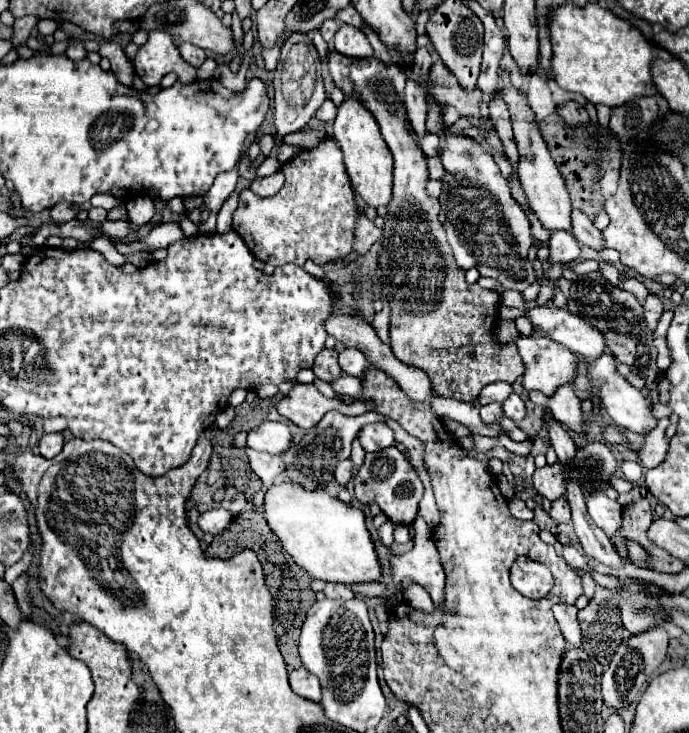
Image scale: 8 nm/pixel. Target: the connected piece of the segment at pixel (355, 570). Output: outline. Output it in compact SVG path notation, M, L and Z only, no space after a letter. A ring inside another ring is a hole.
M292 481L276 483L264 495L264 515L284 551L314 579L350 585L380 577L380 563L366 529L364 513L328 495L324 489L310 491Z

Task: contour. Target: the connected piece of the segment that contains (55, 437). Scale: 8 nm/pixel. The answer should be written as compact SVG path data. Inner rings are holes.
M46 433L38 439L38 451L42 457L52 459L62 451L64 443L66 443L66 437L62 433Z

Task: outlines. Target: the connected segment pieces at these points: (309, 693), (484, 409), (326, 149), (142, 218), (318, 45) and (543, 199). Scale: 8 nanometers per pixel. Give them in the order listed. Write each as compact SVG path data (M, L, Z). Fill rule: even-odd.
M306 667L292 669L292 671L288 673L288 679L290 679L292 691L294 691L296 695L320 703L320 683L318 683L318 677L314 677Z
M493 402L481 407L480 417L483 423L490 424L496 421L497 416L501 412L503 412L502 403Z
M326 139L314 149L300 151L282 167L286 183L274 197L262 199L256 193L240 193L232 229L244 239L256 259L268 265L304 265L308 259L326 265L352 253L356 197L350 187L342 151L336 141Z
M138 195L138 197L130 199L128 205L126 205L126 209L128 209L128 221L134 227L146 225L154 217L154 213L156 213L154 201L148 195Z
M316 30L312 32L311 38L313 40L313 44L315 48L317 49L317 52L322 60L326 60L327 56L330 52L330 46L328 43L326 43L320 33L320 30Z
M500 69L500 77L502 77L502 99L506 101L508 109L510 109L510 117L512 117L512 125L514 125L514 139L518 143L518 151L520 151L520 165L518 165L518 175L522 181L522 187L526 191L528 197L528 205L530 209L536 213L536 217L542 221L542 225L550 231L570 231L572 223L570 223L570 197L564 185L564 179L556 167L556 163L550 157L550 151L538 131L538 125L534 121L534 113L526 103L526 97L520 89L516 89L510 83L510 75L508 71Z

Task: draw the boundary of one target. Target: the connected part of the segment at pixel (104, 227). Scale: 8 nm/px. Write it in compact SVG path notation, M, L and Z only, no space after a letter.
M104 221L100 225L100 231L110 239L126 239L132 233L128 221Z

